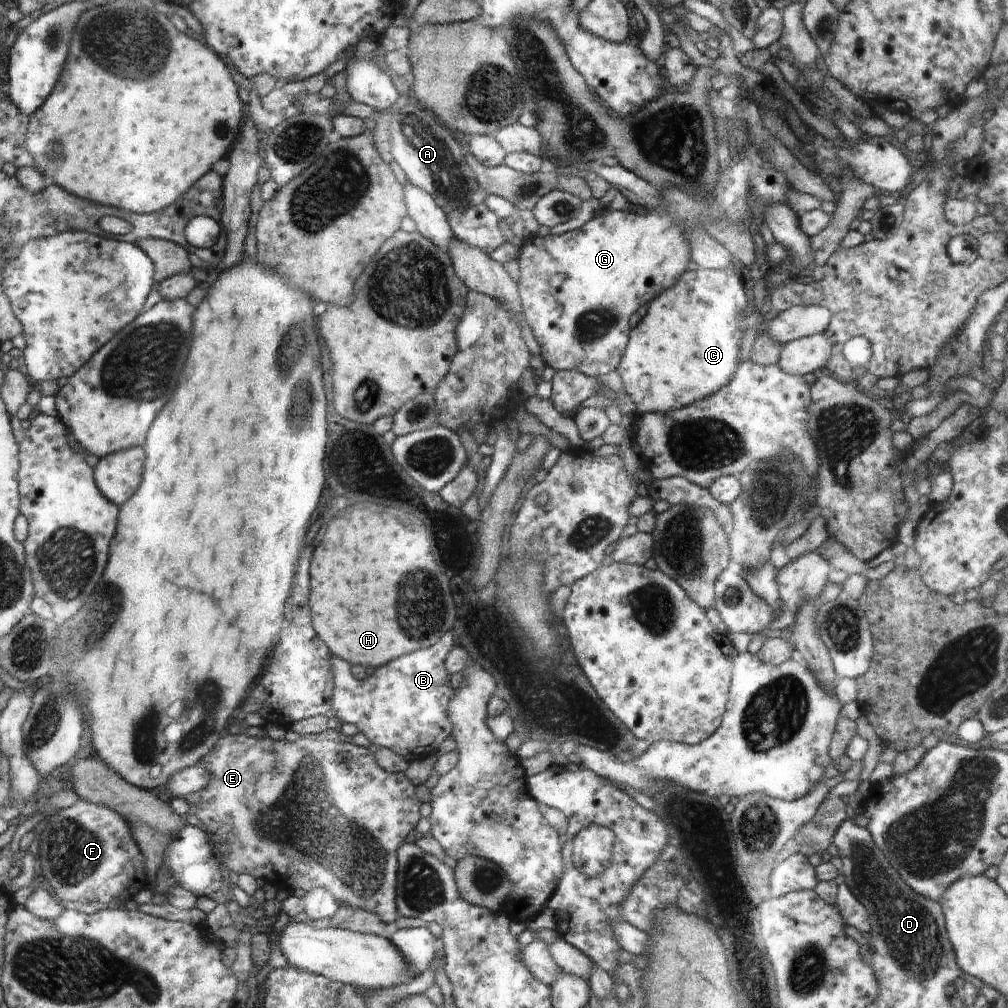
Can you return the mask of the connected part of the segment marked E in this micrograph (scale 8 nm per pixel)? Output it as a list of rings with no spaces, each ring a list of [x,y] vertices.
[[[240,728],[240,730],[232,730],[232,732],[229,732],[224,735],[224,738],[220,738],[220,740],[216,740],[216,744],[212,746],[212,750],[210,750],[210,754],[206,754],[198,764],[204,766],[208,772],[210,772],[210,782],[206,784],[206,788],[203,788],[200,790],[200,802],[197,803],[195,806],[193,806],[192,811],[196,814],[198,817],[198,820],[206,826],[206,834],[210,837],[214,836],[214,841],[210,840],[210,844],[212,842],[216,842],[218,844],[218,854],[220,854],[220,858],[222,858],[222,864],[220,865],[220,868],[226,867],[228,870],[231,870],[233,873],[236,874],[242,874],[242,872],[246,872],[246,874],[250,874],[250,876],[256,878],[256,879],[262,879],[262,880],[268,880],[268,882],[271,882],[275,885],[277,885],[279,888],[286,888],[293,892],[294,890],[312,890],[316,888],[324,888],[328,890],[328,892],[332,892],[340,902],[342,902],[342,905],[350,906],[352,908],[360,908],[362,910],[368,910],[368,912],[374,912],[378,918],[380,918],[381,922],[386,922],[390,925],[393,925],[395,922],[395,918],[398,918],[400,915],[398,912],[398,909],[396,908],[395,904],[395,879],[397,876],[397,870],[398,870],[398,861],[397,861],[397,850],[404,844],[405,839],[407,838],[408,834],[412,832],[416,828],[416,824],[418,824],[418,821],[421,818],[420,814],[420,800],[417,800],[416,797],[416,785],[413,784],[413,782],[410,782],[408,778],[406,778],[406,774],[403,772],[394,773],[394,772],[388,772],[388,770],[384,770],[384,768],[380,768],[380,765],[376,764],[376,760],[374,760],[374,754],[368,747],[362,747],[360,745],[355,745],[354,743],[340,743],[335,742],[332,740],[327,740],[326,738],[318,738],[318,736],[303,736],[301,737],[300,741],[294,741],[290,742],[286,739],[275,741],[274,739],[271,739],[270,737],[264,738],[264,737],[248,737],[245,735],[244,731]]]

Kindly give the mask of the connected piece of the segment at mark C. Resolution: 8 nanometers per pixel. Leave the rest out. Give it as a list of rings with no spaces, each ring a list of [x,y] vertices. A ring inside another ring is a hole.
[[[703,269],[689,270],[683,272],[678,280],[674,283],[674,286],[667,288],[665,291],[658,293],[658,296],[649,302],[648,311],[646,315],[641,318],[640,322],[633,325],[628,344],[624,349],[621,361],[619,362],[617,371],[620,374],[620,378],[623,380],[626,396],[632,398],[634,406],[638,408],[637,413],[642,412],[670,412],[670,410],[676,410],[676,408],[682,408],[683,406],[692,404],[698,400],[703,400],[710,394],[714,394],[716,390],[720,390],[722,386],[726,386],[728,382],[732,380],[736,368],[740,364],[740,345],[741,339],[745,334],[746,325],[744,323],[744,317],[749,310],[748,296],[744,291],[743,277],[739,272],[735,270],[716,270],[716,269]]]

